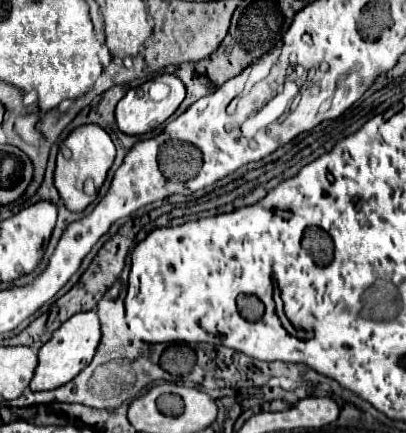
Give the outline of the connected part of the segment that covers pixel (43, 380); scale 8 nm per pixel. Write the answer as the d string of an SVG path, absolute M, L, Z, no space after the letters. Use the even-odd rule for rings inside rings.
M84 311L78 315L72 315L54 335L52 339L42 345L42 349L38 351L38 369L34 373L34 381L30 383L32 391L48 391L60 385L66 385L68 381L72 381L94 357L96 347L100 343L100 319L96 315L96 311Z

